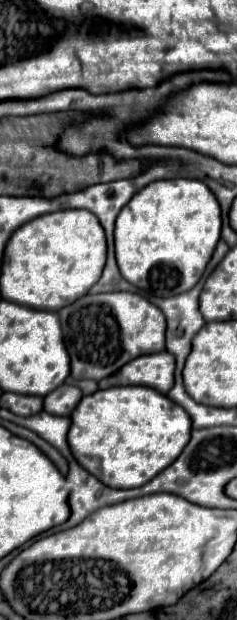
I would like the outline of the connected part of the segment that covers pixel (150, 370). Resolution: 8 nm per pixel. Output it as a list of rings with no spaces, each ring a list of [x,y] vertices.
[[[167,351],[141,355],[129,361],[129,365],[123,365],[115,375],[101,379],[99,389],[115,385],[145,385],[159,393],[167,393],[173,387],[173,369],[175,357]]]

